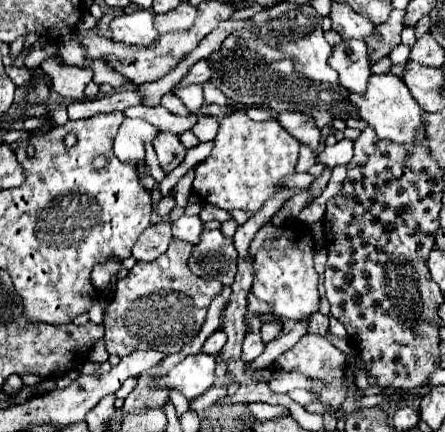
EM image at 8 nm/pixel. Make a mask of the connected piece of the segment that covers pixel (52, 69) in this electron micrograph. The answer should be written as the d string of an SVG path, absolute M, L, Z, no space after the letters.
M57 54L45 58L41 62L41 70L51 78L53 90L69 100L81 100L85 86L93 78L93 70L89 66L65 64Z

